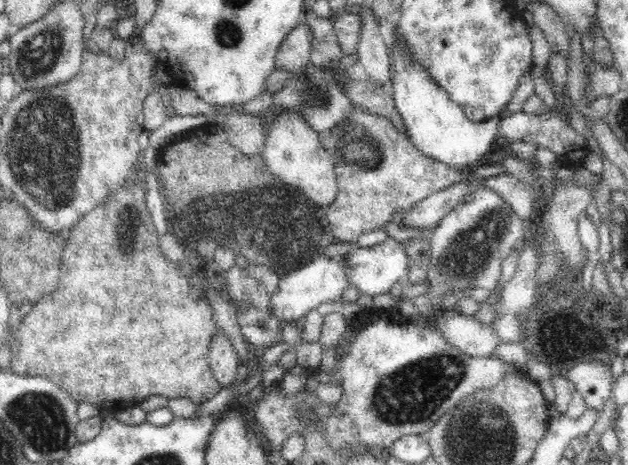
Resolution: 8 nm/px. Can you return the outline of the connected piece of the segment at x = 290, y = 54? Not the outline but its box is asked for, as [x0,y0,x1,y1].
[274,19,311,72]

